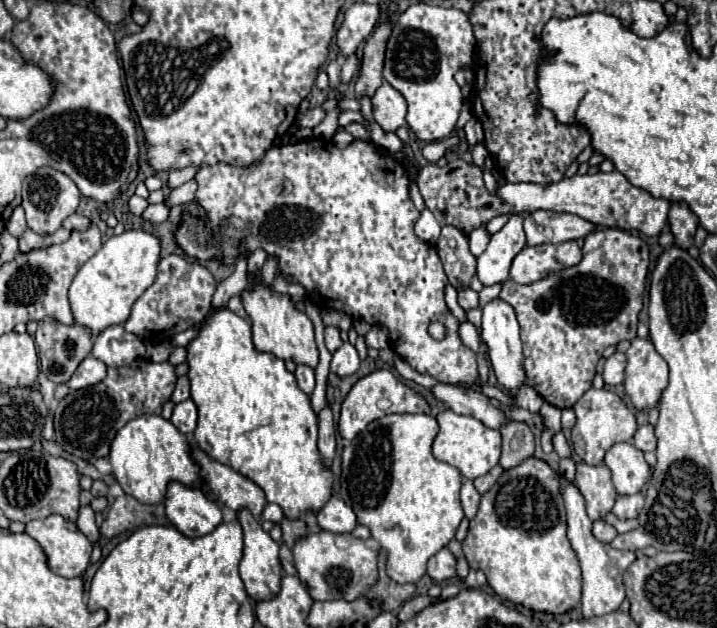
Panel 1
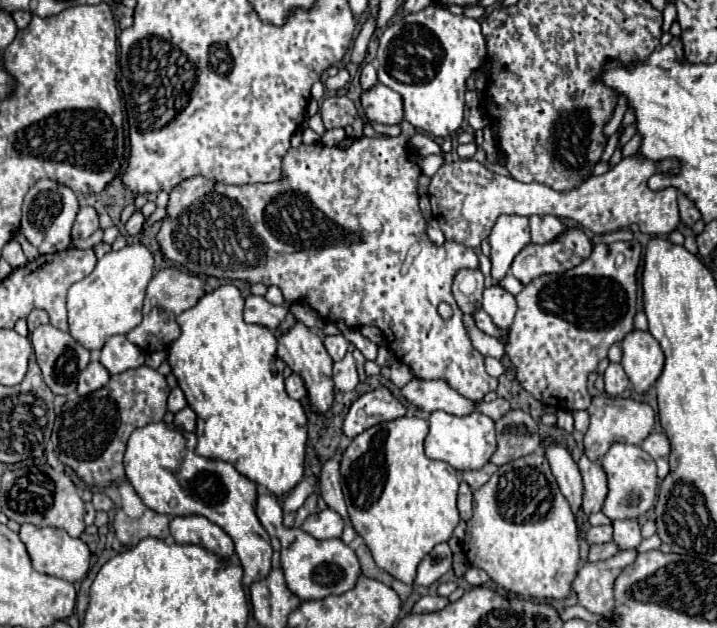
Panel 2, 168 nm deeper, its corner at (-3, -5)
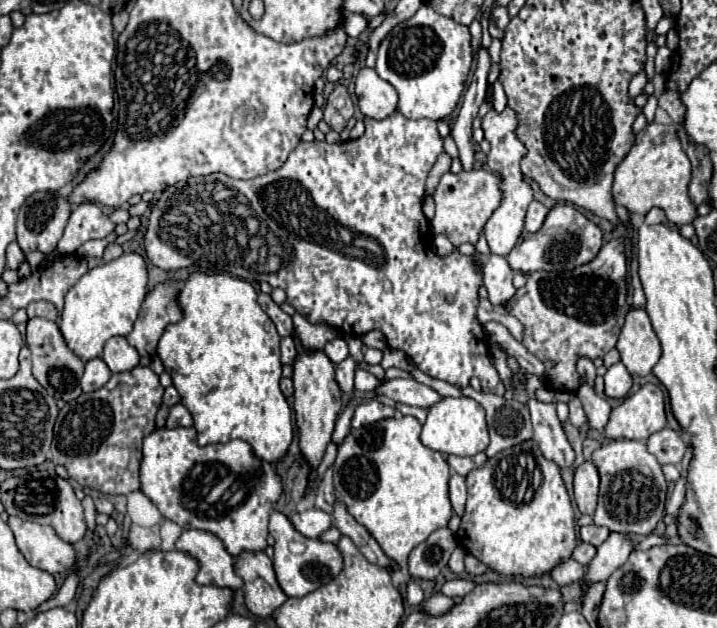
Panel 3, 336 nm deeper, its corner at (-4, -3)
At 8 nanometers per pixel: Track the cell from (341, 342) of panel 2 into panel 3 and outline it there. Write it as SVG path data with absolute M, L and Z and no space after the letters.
M333 339L325 345L325 355L333 361L333 363L341 363L345 357L349 357L349 351L347 351L347 343L343 339Z

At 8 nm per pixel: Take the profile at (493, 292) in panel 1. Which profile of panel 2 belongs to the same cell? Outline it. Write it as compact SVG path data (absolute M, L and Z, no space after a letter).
M510 273L500 281L500 287L504 287L510 295L518 295L524 289L524 285L514 275L510 275Z

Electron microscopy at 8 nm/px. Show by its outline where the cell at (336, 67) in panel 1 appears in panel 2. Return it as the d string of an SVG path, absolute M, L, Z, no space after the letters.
M340 69L340 71L338 71L338 75L334 75L334 77L328 77L328 79L326 79L326 87L328 87L328 89L332 89L332 91L338 91L338 89L342 89L342 87L348 83L348 79L350 79L348 71L346 71L346 69Z

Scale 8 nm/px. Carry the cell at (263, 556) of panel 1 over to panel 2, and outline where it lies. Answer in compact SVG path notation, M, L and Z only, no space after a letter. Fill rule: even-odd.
M164 421L160 423L148 423L144 427L138 427L126 445L124 453L124 471L126 479L132 483L136 495L142 499L146 507L150 507L156 513L164 515L204 515L212 523L220 525L234 541L234 551L244 567L244 585L250 587L252 583L266 579L272 569L272 545L270 535L260 525L254 503L256 503L256 483L240 475L230 463L204 459L196 455L196 435L188 431L178 431L174 425L168 425ZM176 499L176 507L170 507L170 501Z

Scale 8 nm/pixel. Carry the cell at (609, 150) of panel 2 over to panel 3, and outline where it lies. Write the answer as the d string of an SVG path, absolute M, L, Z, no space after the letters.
M641 70L630 82L629 84L629 97L631 97L631 101L635 101L635 98L641 91L644 89L647 84L647 76L645 70Z

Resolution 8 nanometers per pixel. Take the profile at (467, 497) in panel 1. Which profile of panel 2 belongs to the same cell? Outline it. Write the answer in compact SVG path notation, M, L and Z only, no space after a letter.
M460 481L460 491L458 491L458 511L464 521L472 519L472 489L468 483Z

